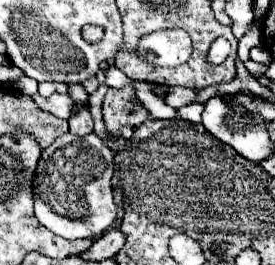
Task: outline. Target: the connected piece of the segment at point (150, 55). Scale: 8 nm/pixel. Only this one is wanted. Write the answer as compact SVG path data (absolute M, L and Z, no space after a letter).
M160 29L142 37L142 53L138 55L144 61L154 63L156 67L176 67L188 61L188 57L192 55L192 39L188 37L188 33L184 33L184 29Z

